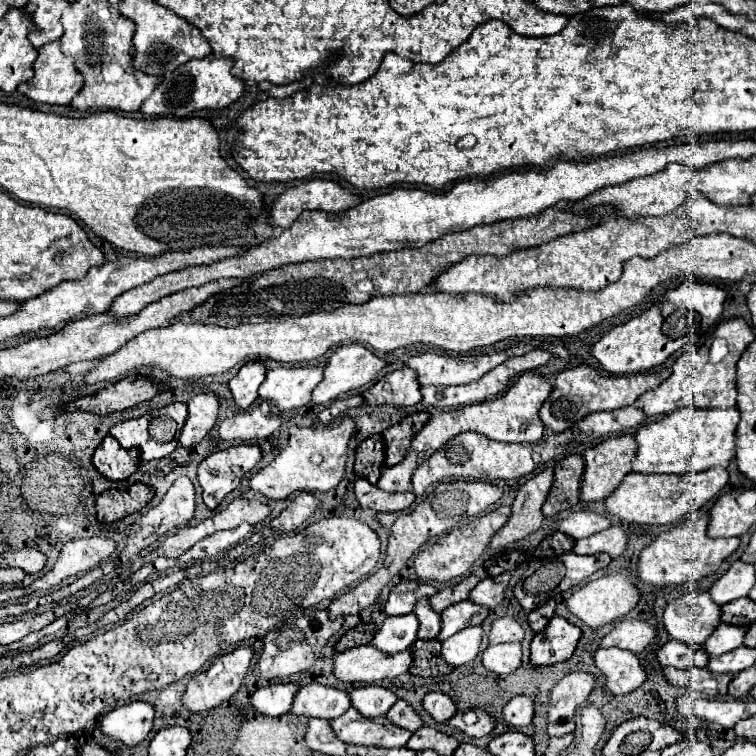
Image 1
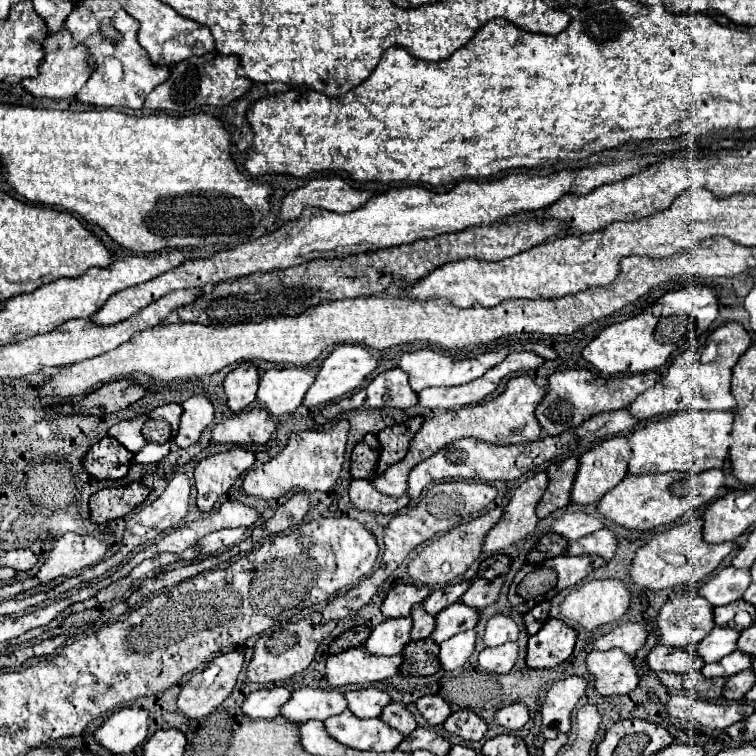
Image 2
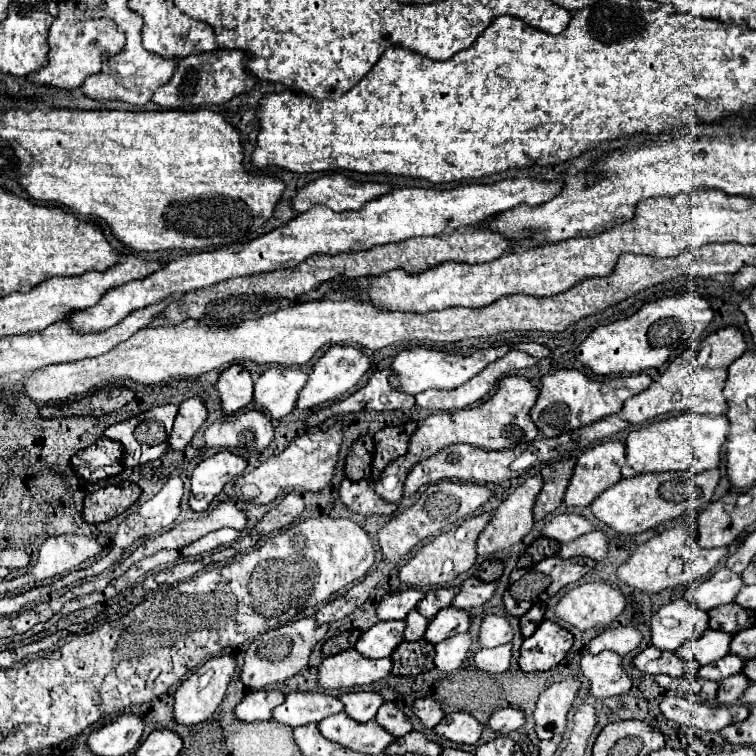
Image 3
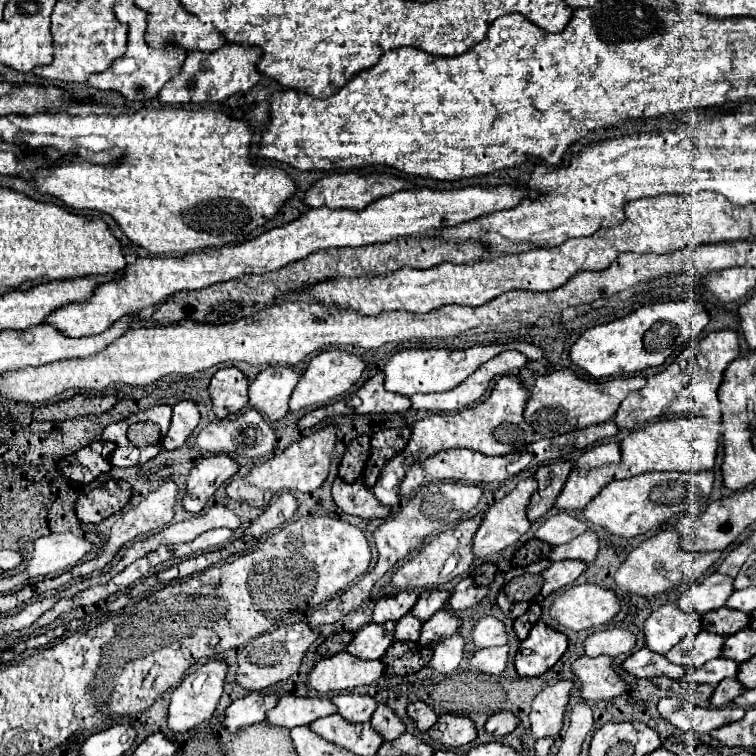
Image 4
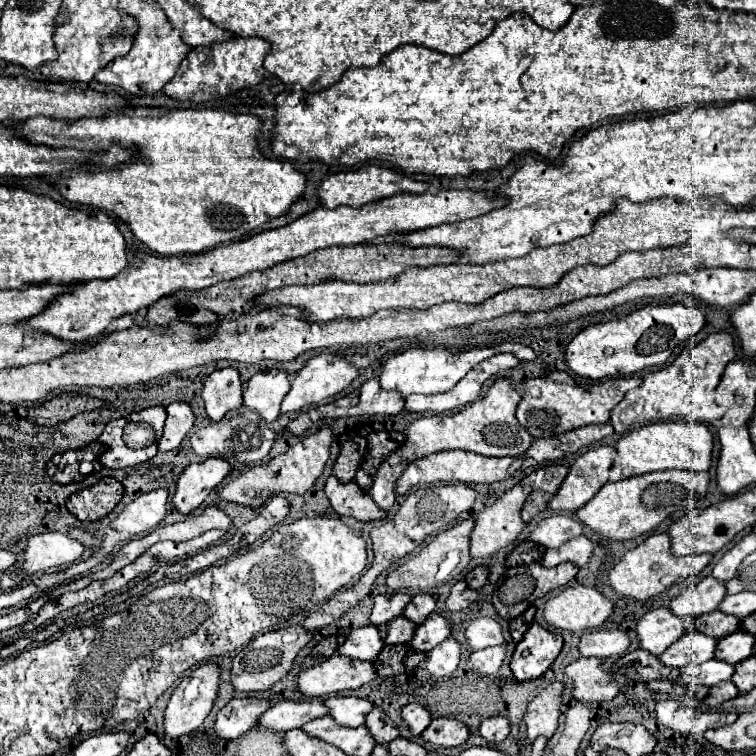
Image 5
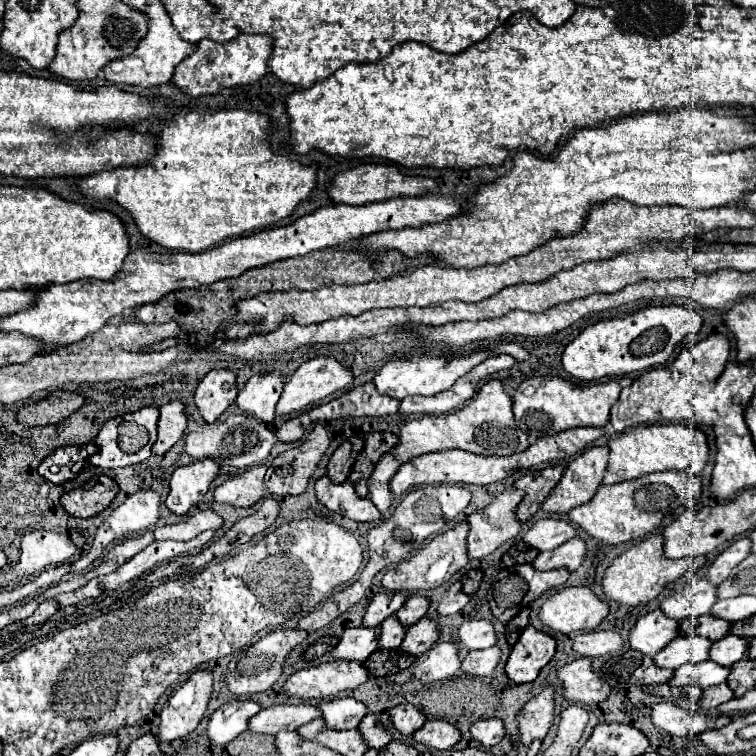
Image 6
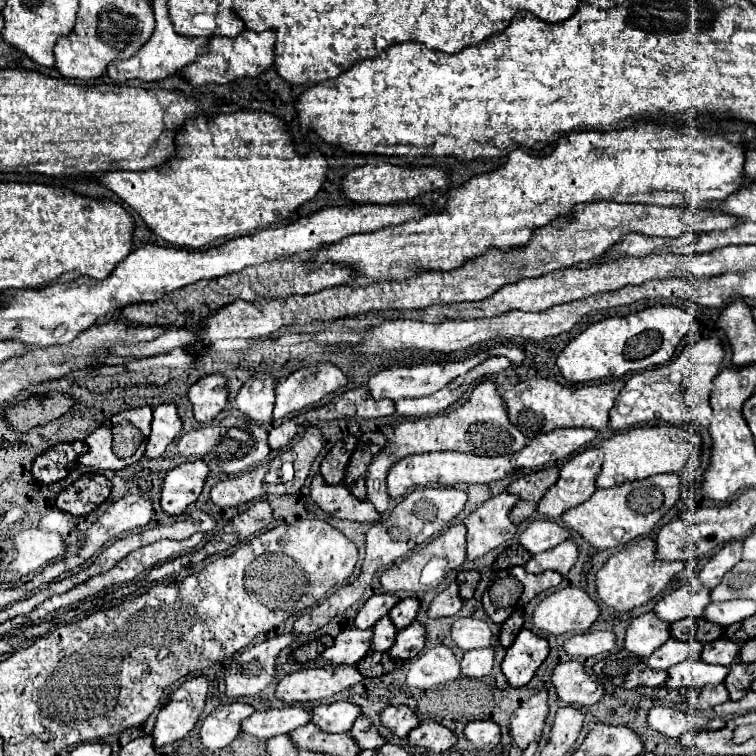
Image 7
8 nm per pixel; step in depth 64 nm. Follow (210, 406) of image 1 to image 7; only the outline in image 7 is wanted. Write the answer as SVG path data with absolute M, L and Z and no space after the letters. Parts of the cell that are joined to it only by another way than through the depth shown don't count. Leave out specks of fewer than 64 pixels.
M160 404L154 408L152 420L152 436L146 442L146 456L158 458L166 450L166 446L180 434L182 420L178 416L176 404Z

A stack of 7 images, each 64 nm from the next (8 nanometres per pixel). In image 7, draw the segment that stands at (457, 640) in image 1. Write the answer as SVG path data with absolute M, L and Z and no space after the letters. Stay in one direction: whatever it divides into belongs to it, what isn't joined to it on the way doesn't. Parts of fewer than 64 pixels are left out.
M436 646L424 650L424 654L416 656L410 662L408 670L408 686L426 690L446 680L456 680L460 676L460 664L454 652L448 646Z

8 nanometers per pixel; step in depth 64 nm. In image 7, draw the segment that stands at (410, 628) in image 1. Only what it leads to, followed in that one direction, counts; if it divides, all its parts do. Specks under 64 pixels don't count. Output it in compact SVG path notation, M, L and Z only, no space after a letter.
M348 628L340 632L334 640L334 646L328 648L322 658L330 664L356 664L362 660L372 646L372 630Z

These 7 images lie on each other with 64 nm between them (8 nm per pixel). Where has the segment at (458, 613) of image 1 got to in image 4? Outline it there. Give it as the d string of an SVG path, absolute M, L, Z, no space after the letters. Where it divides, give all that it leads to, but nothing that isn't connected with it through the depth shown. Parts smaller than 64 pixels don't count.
M438 610L428 622L424 622L418 642L422 646L434 648L446 636L452 636L454 632L458 632L460 626L462 626L462 620L458 616L454 616L450 610Z

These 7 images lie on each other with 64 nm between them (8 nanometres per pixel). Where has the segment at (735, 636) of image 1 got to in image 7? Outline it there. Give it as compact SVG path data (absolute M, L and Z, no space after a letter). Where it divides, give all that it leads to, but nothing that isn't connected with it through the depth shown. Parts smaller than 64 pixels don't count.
M668 640L664 646L660 646L652 656L646 658L648 666L654 670L668 670L684 660L696 658L700 660L700 652L702 652L702 642L700 640L690 640L690 642L682 642L682 640Z

